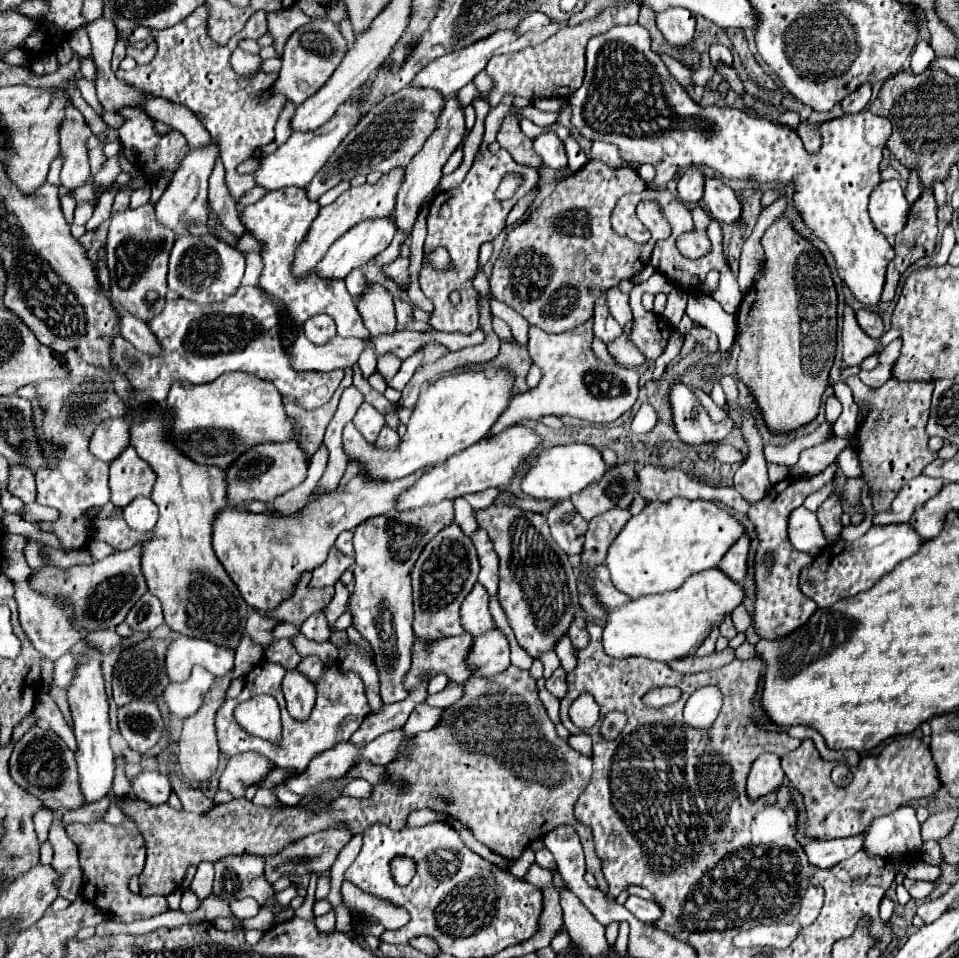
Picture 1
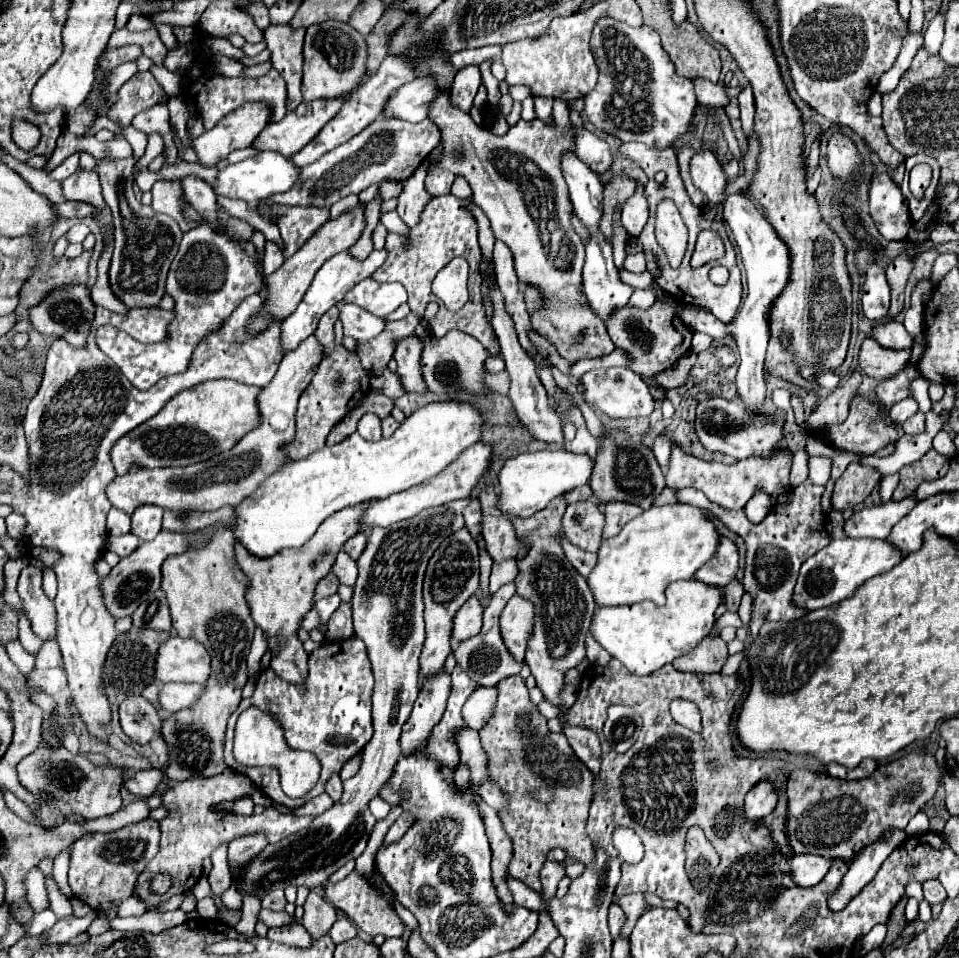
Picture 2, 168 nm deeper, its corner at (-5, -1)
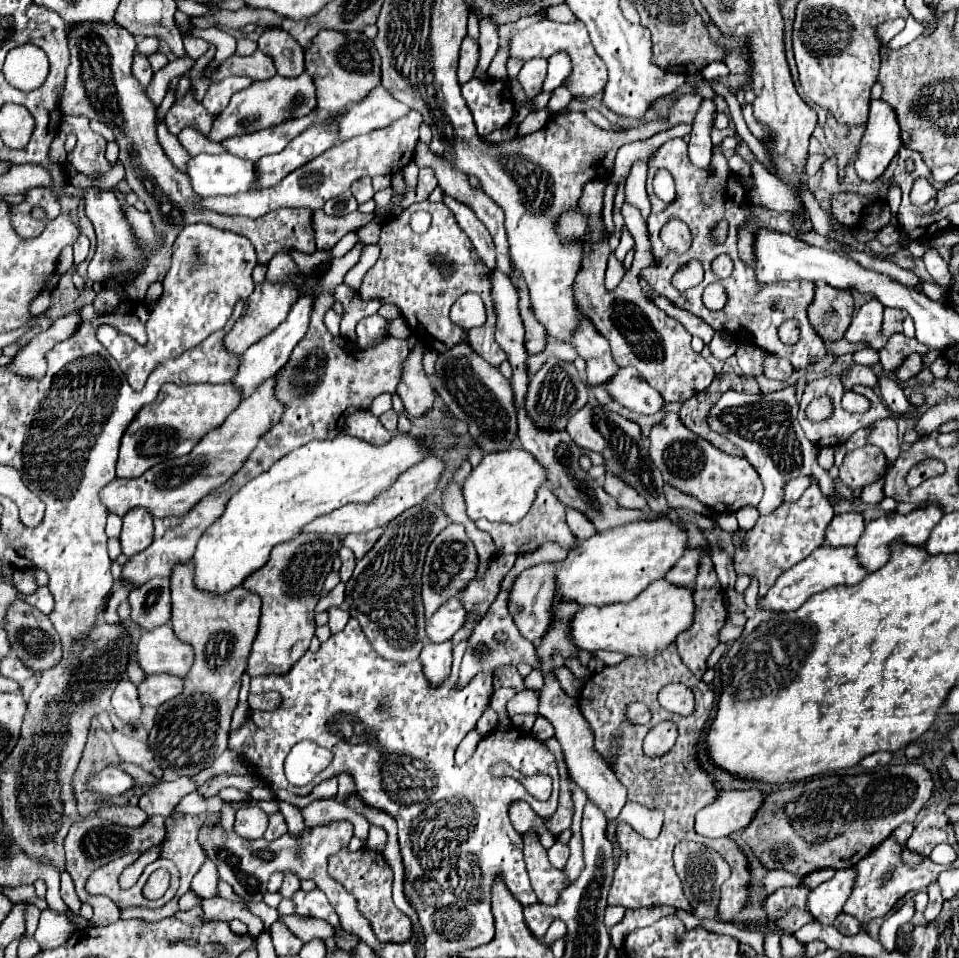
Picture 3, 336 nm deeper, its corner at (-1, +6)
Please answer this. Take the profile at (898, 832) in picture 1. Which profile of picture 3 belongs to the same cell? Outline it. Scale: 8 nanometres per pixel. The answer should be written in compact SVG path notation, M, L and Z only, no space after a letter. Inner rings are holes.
M840 869L830 881L818 885L808 897L808 911L820 925L832 925L854 891L854 869Z

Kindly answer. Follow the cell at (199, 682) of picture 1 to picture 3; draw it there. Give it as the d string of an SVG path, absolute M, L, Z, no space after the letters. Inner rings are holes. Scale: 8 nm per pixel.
M150 675L138 685L138 697L142 705L158 707L182 693L182 677Z

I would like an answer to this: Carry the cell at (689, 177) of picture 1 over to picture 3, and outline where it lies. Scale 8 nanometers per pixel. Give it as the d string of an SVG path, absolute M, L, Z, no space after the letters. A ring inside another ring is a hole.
M704 99L702 107L694 119L690 143L688 143L688 157L694 167L708 169L712 161L712 141L710 141L710 127L712 127L712 113L714 113L714 101Z

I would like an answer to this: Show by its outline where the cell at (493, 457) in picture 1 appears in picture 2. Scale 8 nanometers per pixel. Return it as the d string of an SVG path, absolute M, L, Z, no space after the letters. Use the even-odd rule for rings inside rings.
M474 444L472 448L466 448L466 452L462 452L452 464L448 464L442 472L438 472L438 476L432 476L430 480L422 482L422 484L416 484L414 488L406 490L406 492L398 492L386 500L376 500L376 502L370 502L370 506L364 510L364 516L360 518L360 522L366 526L366 530L372 530L376 526L390 526L394 522L400 522L400 520L408 520L416 514L420 514L422 510L426 508L434 508L434 506L442 506L446 502L452 502L452 500L458 500L458 498L468 498L472 488L484 480L484 474L486 474L486 468L488 468L488 462L490 462L490 454L492 454L492 446L488 444Z

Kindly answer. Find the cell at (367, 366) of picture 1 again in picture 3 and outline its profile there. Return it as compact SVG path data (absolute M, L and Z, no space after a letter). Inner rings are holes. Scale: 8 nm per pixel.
M370 315L366 319L362 319L356 327L358 333L358 345L360 349L368 349L368 345L376 339L380 339L386 333L386 319L380 315Z

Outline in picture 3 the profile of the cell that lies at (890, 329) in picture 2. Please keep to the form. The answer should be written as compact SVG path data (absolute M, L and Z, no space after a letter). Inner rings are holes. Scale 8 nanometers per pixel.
M894 333L888 337L886 345L878 351L880 353L880 363L886 371L894 371L910 353L920 353L924 355L928 349L926 345L918 343L914 337L906 337L902 333Z

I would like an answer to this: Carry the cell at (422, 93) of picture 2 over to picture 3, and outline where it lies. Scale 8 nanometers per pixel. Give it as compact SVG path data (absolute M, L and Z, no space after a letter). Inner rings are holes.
M382 85L372 89L358 105L348 105L340 119L340 141L368 133L372 129L386 127L408 113L406 105L390 97Z

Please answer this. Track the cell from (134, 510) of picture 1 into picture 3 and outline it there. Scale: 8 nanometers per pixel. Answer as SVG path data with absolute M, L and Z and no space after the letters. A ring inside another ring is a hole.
M132 509L124 517L124 527L120 533L122 553L132 557L134 553L146 549L152 543L152 517L146 509Z

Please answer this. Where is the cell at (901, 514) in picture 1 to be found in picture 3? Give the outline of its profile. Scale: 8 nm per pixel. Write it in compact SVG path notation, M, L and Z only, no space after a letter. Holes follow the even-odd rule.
M838 513L826 529L826 545L856 545L866 529L862 513Z

